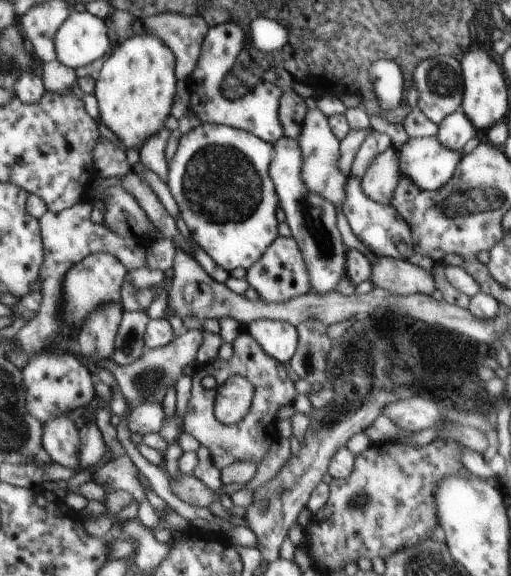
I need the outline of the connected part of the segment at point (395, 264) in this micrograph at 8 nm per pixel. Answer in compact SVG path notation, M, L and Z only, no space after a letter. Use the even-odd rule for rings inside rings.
M374 255L375 262L370 281L374 290L391 291L403 296L414 294L432 295L436 289L432 270L422 269L406 260L395 260Z

